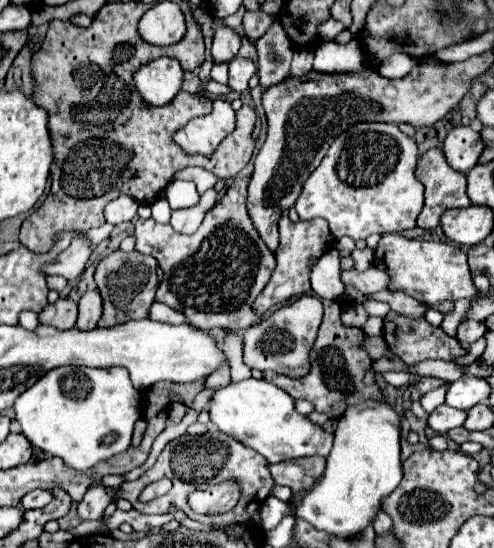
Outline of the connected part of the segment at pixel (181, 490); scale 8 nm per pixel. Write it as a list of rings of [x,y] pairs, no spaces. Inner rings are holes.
[[[210,427],[208,429],[208,433],[204,433],[204,435],[200,435],[200,437],[192,437],[192,435],[182,435],[182,437],[178,437],[178,439],[174,439],[174,441],[170,441],[166,447],[164,447],[164,451],[160,453],[160,457],[158,457],[158,461],[156,461],[156,465],[152,467],[152,469],[148,469],[140,479],[136,479],[136,481],[126,481],[126,483],[122,483],[122,487],[118,487],[118,489],[112,489],[112,487],[106,487],[106,491],[108,491],[108,495],[114,499],[114,501],[118,501],[118,499],[128,499],[130,503],[132,503],[132,507],[136,509],[136,511],[140,511],[140,513],[166,513],[168,509],[170,509],[170,505],[176,505],[178,509],[182,509],[182,511],[186,511],[192,519],[196,519],[196,521],[202,521],[202,523],[216,523],[216,525],[230,525],[230,523],[246,523],[248,519],[252,519],[252,515],[260,509],[260,503],[264,503],[264,499],[270,495],[270,489],[274,487],[274,481],[272,481],[272,477],[268,475],[268,463],[264,461],[264,457],[262,455],[256,455],[256,451],[252,451],[252,449],[248,449],[248,447],[244,447],[240,441],[236,441],[236,439],[232,439],[230,435],[224,435],[222,431],[216,431],[216,427]],[[164,477],[168,477],[170,481],[172,481],[172,489],[166,493],[166,495],[162,495],[162,497],[158,497],[158,499],[152,499],[152,501],[148,501],[148,503],[140,503],[140,493],[142,493],[142,489],[148,485],[148,483],[154,483],[154,481],[158,481],[158,479],[164,479]],[[222,481],[236,481],[238,483],[238,487],[240,487],[240,501],[236,503],[236,507],[232,509],[232,511],[228,511],[228,513],[224,513],[224,515],[196,515],[192,509],[182,509],[184,505],[186,505],[186,499],[188,499],[188,495],[192,493],[192,491],[196,491],[196,489],[204,489],[204,487],[208,487],[208,485],[216,485],[216,483],[222,483]]]

